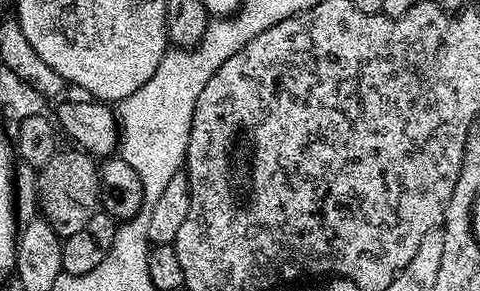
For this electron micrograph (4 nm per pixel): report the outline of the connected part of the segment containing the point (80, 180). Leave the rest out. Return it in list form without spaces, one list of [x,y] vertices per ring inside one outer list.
[[[71,148],[59,149],[57,154],[52,156],[52,160],[48,160],[48,164],[44,164],[44,168],[37,171],[38,180],[38,209],[41,217],[52,226],[61,239],[73,236],[75,232],[80,232],[80,228],[84,228],[84,224],[88,224],[88,220],[92,220],[94,214],[99,213],[100,199],[98,196],[98,167],[99,163],[83,149]]]

